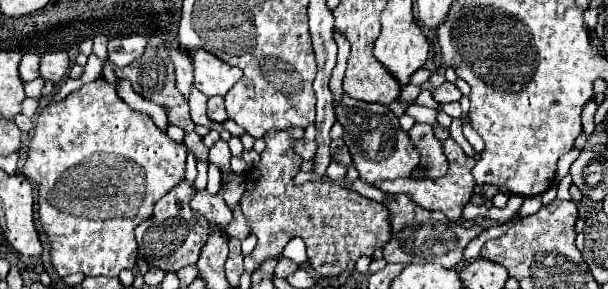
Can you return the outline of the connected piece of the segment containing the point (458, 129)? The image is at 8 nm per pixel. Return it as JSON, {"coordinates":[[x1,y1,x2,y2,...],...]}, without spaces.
{"coordinates":[[454,118,454,122,452,122,452,126,450,126,450,135,462,148,464,148,464,152,468,154,468,156,474,156,474,148,470,145,470,143,466,140,462,131,462,122,460,118]]}

